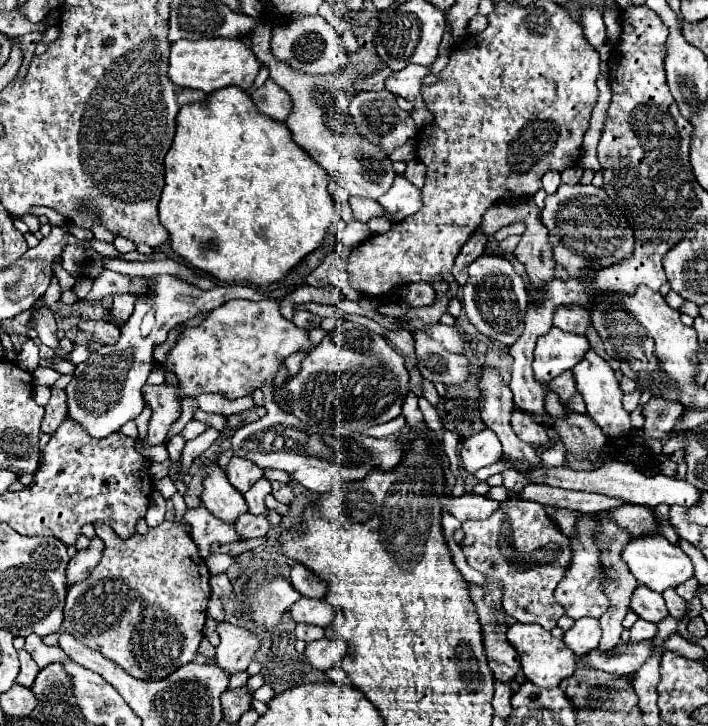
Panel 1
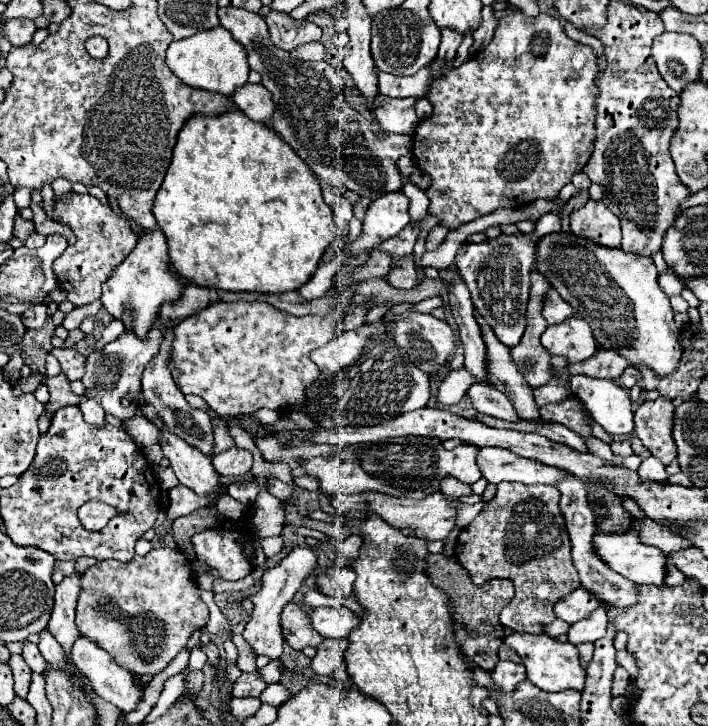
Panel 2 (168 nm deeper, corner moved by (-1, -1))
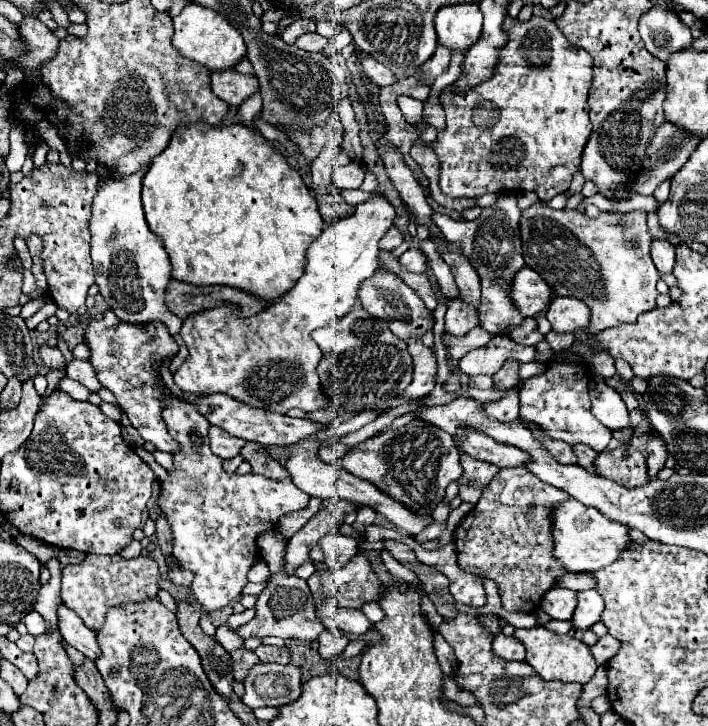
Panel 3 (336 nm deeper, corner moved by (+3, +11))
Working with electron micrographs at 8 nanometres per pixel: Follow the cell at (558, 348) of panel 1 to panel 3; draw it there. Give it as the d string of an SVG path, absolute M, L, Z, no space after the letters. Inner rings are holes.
M554 298L548 306L546 318L552 324L552 330L558 334L574 334L580 328L588 328L590 310L578 298Z

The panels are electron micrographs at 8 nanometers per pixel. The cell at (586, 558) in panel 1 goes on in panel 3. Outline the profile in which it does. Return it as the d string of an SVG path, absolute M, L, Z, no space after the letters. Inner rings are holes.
M556 586L544 594L540 608L554 620L570 620L576 608L576 592Z

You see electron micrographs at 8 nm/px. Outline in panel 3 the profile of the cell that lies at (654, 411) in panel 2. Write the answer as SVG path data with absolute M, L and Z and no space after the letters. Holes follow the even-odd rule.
M652 430L646 434L646 452L648 452L648 474L654 478L656 472L664 468L668 450L666 450L664 440L660 440L660 436L656 436L656 432Z

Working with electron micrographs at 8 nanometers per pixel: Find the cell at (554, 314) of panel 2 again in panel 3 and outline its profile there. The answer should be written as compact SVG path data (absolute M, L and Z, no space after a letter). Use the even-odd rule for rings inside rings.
M524 266L512 284L510 296L514 300L514 304L520 308L522 316L534 316L540 314L544 308L548 308L550 300L552 300L552 288L548 288L546 280L540 278L540 274L536 274L532 268Z

